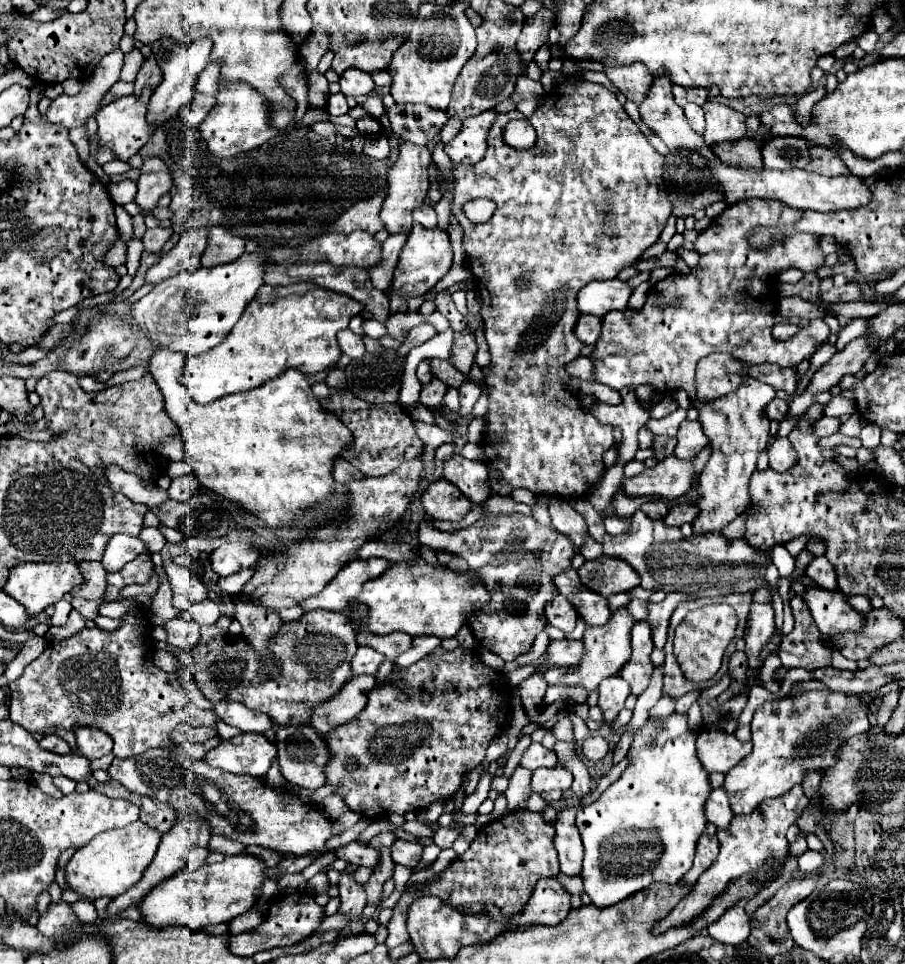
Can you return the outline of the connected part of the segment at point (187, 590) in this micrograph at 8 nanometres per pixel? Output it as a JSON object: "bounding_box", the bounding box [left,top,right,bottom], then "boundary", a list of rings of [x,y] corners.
{"bounding_box":[166,565,206,611],"boundary":[[[166,565],[166,575],[172,585],[172,603],[180,611],[190,609],[190,605],[206,599],[206,585],[198,575],[194,575],[190,569],[180,567],[180,565]]]}

